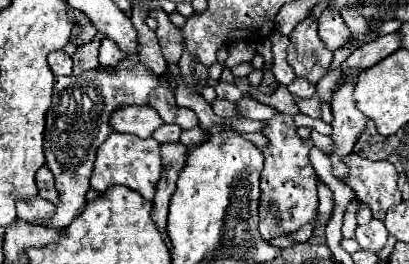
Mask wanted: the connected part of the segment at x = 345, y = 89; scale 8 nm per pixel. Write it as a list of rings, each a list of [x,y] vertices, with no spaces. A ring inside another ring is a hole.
[[[349,70],[343,82],[333,90],[333,98],[331,98],[331,110],[333,110],[331,138],[335,140],[335,152],[329,158],[333,162],[333,174],[339,180],[347,176],[347,166],[343,166],[343,156],[353,152],[353,144],[357,142],[359,134],[365,130],[365,124],[369,120],[355,106],[353,90],[357,84],[357,76],[359,76],[357,70]]]

